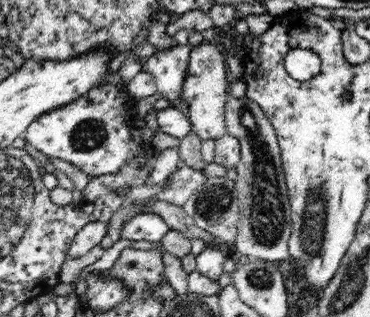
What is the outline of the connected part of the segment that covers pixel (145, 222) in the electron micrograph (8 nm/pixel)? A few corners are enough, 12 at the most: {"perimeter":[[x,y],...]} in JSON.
{"perimeter":[[138,214],[121,238],[161,242],[169,226],[156,214]]}

